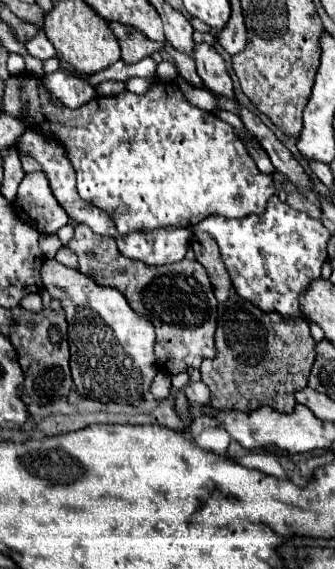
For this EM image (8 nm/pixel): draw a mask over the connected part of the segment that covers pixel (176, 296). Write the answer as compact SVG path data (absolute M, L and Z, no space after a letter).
M75 223L75 237L67 247L79 257L79 271L95 279L97 285L121 291L129 305L147 315L157 331L155 355L161 371L171 375L185 371L195 357L213 359L215 329L217 329L217 299L205 267L199 261L177 261L171 265L145 265L143 261L127 259L119 253L113 237L93 233L89 227Z

